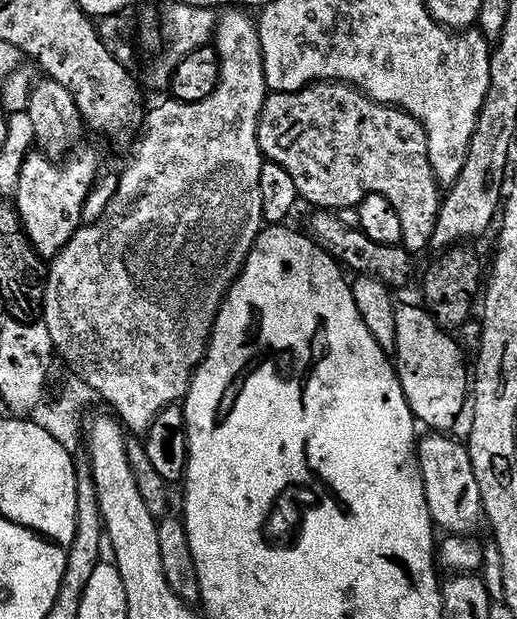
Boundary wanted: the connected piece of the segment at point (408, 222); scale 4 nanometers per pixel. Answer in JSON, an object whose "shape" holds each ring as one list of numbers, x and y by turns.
{"shape":[[313,83,296,93,273,92,261,111,259,136,265,142,282,142,295,164,300,164,305,175,316,181,324,195,321,206,328,211,357,208,366,192,366,177,375,172,375,188,388,198,400,216,403,248,408,251,429,248,440,216,442,193,436,190,438,178,428,157,428,132,411,112,400,107,381,105,355,85]]}

